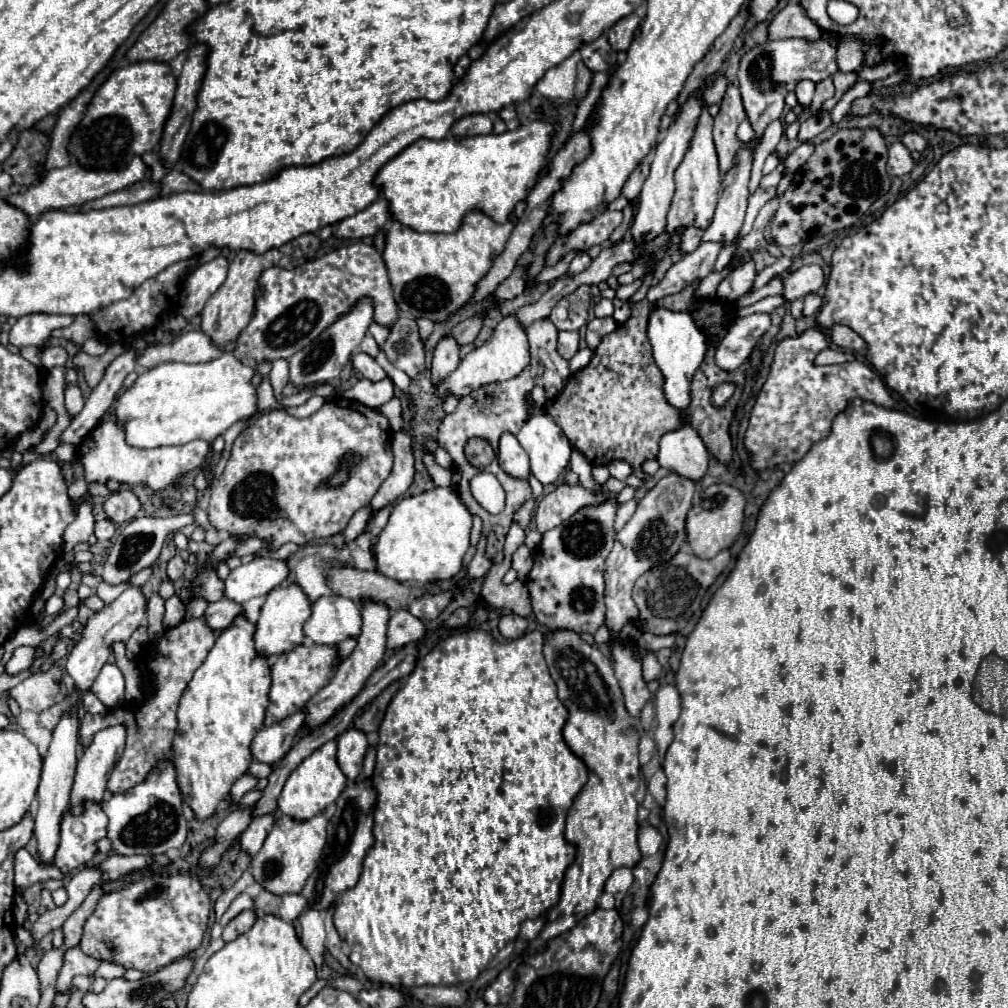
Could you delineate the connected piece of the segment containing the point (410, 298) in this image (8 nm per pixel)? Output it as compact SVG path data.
M468 212L462 228L454 234L420 234L392 220L386 232L382 258L386 262L398 310L432 322L446 322L452 318L470 302L476 284L488 274L494 258L504 250L513 228L510 221L496 224L482 212Z

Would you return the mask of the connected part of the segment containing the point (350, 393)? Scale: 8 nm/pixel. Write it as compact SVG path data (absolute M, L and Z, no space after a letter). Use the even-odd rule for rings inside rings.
M362 378L350 390L342 392L339 397L358 400L368 408L380 408L386 402L390 402L392 396L394 396L394 386L390 378L386 378L384 382L368 382L366 378Z

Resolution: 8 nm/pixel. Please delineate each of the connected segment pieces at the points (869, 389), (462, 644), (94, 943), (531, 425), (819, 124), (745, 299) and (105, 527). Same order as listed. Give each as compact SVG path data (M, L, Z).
M820 328L806 330L796 338L778 344L768 380L754 404L746 430L746 450L752 454L752 466L766 470L782 462L798 462L818 440L830 434L830 424L854 398L870 400L884 408L896 408L894 398L874 370L864 362L844 362L836 366L814 366L820 350L828 348L826 334Z
M468 630L468 632L462 632L462 634L456 634L456 636L448 636L446 640L442 640L432 652L428 652L424 658L418 660L416 664L416 670L408 676L408 680L404 682L404 686L396 692L396 695L392 698L392 702L388 704L388 710L384 714L384 720L380 724L380 742L378 742L378 752L376 752L376 768L374 768L374 776L372 776L372 786L376 790L376 808L374 808L374 846L370 848L370 852L366 854L364 858L364 870L360 874L360 880L358 884L352 888L352 890L346 890L342 896L340 896L340 903L336 905L334 913L334 926L340 936L354 939L353 942L348 942L350 946L351 954L349 958L352 964L360 966L362 972L372 980L372 982L378 982L378 984L390 984L390 986L396 986L396 988L412 988L413 986L424 985L444 985L452 986L452 984L458 984L458 982L474 982L478 978L478 974L482 970L488 968L490 960L498 954L498 950L502 950L510 940L514 940L520 932L520 926L526 918L534 920L538 916L542 916L544 912L548 912L552 906L556 906L558 898L560 898L560 884L564 880L564 872L566 868L574 862L576 858L576 846L572 846L566 838L564 838L564 824L566 824L566 814L576 798L576 794L582 790L582 786L586 784L588 780L588 770L584 766L584 762L580 758L576 758L572 754L572 750L566 746L566 742L562 740L562 728L564 728L564 722L568 718L568 710L564 708L564 704L558 700L556 696L556 684L548 672L548 666L546 666L546 660L544 660L544 654L542 654L542 646L544 646L544 636L542 632L528 632L526 636L522 638L516 638L516 640L508 640L508 642L498 642L492 634L488 634L486 630Z
M182 874L142 878L100 898L94 914L86 920L80 948L96 960L116 962L124 968L150 974L194 952L202 944L208 914L210 898L198 878Z
M546 400L544 408L540 408L536 414L532 414L532 416L524 422L522 430L516 434L520 446L522 446L522 448L528 452L528 456L530 456L532 474L534 474L544 486L546 486L546 484L554 484L554 482L558 480L558 476L560 476L560 474L564 472L564 468L568 466L568 462L570 462L570 452L572 452L572 446L570 446L566 434L562 432L562 428L560 428L560 426L554 422L554 418L550 416L548 406L550 406L550 402Z
M820 114L820 116L812 116L808 118L798 132L798 140L800 142L812 142L818 134L822 134L826 128L830 126L830 114Z
M772 278L764 288L760 288L760 290L756 290L756 292L750 292L750 294L742 296L742 298L738 300L738 306L750 306L750 304L754 304L754 302L766 298L766 296L774 296L774 294L782 294L782 292L784 292L782 282L776 280L776 278Z
M98 520L96 522L96 528L94 528L94 534L98 540L110 540L116 532L116 524L112 520Z

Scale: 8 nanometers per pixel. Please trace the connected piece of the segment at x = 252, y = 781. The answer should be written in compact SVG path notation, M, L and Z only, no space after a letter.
M244 774L244 776L232 786L232 802L236 804L248 790L256 788L256 784L258 784L258 778L256 778L256 776L252 776L252 774Z

